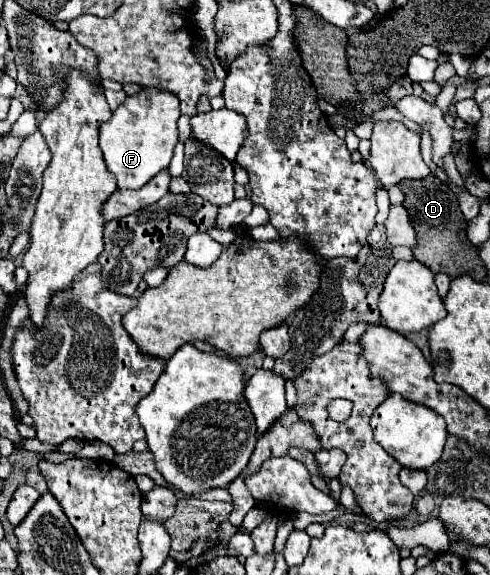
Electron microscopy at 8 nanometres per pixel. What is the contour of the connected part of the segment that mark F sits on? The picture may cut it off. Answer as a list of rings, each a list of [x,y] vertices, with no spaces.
[[[144,87],[136,95],[128,95],[112,117],[100,125],[100,149],[120,189],[140,189],[168,167],[172,151],[178,143],[178,117],[180,107],[172,93]]]

